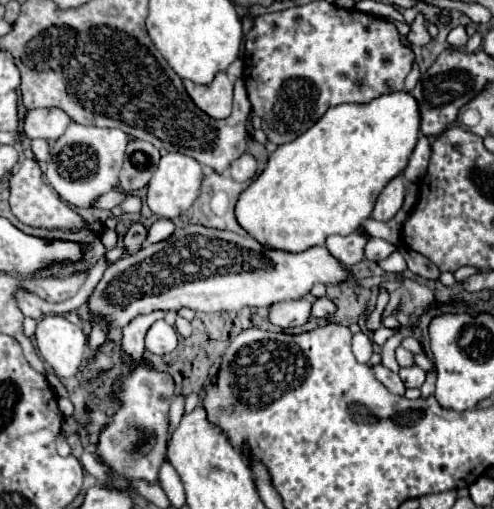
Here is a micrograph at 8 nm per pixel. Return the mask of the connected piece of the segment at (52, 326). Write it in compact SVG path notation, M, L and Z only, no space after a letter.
M44 315L36 327L36 345L42 359L62 379L78 371L86 351L86 335L64 315Z

